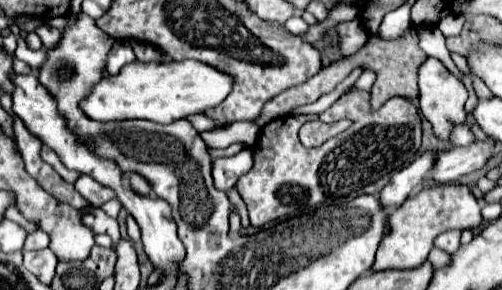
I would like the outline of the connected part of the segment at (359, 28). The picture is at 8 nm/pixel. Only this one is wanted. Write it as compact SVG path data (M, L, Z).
M360 18L352 20L352 22L342 22L338 24L338 36L340 36L340 46L342 46L342 54L350 56L354 54L366 40L366 28L364 22Z

